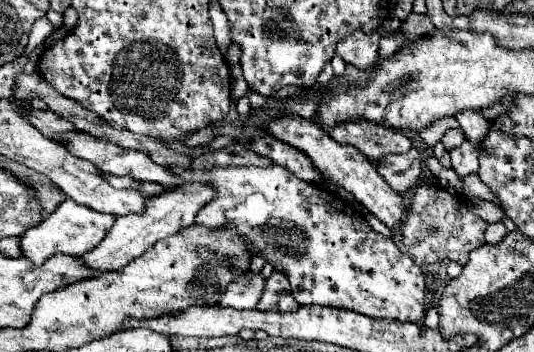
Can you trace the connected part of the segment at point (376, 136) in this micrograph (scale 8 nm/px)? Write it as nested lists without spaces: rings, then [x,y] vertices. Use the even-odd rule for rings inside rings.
[[[365,119],[345,121],[325,131],[337,143],[355,145],[369,161],[379,161],[389,153],[407,153],[411,149],[411,141],[403,133]]]

